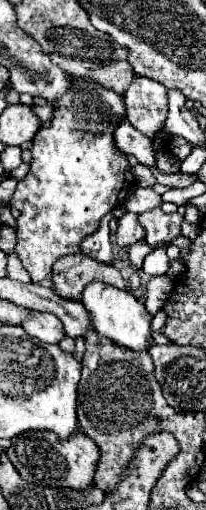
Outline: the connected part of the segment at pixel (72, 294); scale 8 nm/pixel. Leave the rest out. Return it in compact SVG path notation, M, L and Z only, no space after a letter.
M86 254L64 256L54 264L54 270L52 270L52 290L58 296L70 298L70 300L80 300L84 292L82 288L86 288L94 280L110 284L120 290L126 288L124 278L114 266L100 264Z

